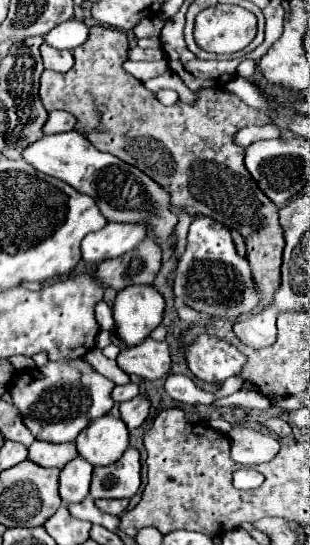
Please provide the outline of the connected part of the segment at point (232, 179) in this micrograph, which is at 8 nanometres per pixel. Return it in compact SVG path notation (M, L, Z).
M92 26L88 40L74 48L74 66L66 74L58 74L52 70L44 70L40 78L40 100L48 112L66 110L76 116L76 130L86 136L100 152L108 152L140 168L146 176L152 176L156 184L160 184L166 192L170 192L172 208L176 212L186 212L190 216L210 216L224 226L238 226L240 234L246 240L248 252L246 260L250 262L252 274L260 286L260 304L255 308L255 314L260 313L269 304L276 288L280 286L280 266L282 266L282 248L284 248L284 232L278 224L278 206L270 202L258 184L252 180L248 170L244 168L244 150L232 142L234 134L244 126L262 126L268 124L270 118L260 110L246 106L236 94L226 94L222 90L202 90L198 92L200 100L194 106L174 104L162 106L156 96L144 88L142 82L124 72L122 64L128 58L128 38L122 30Z

